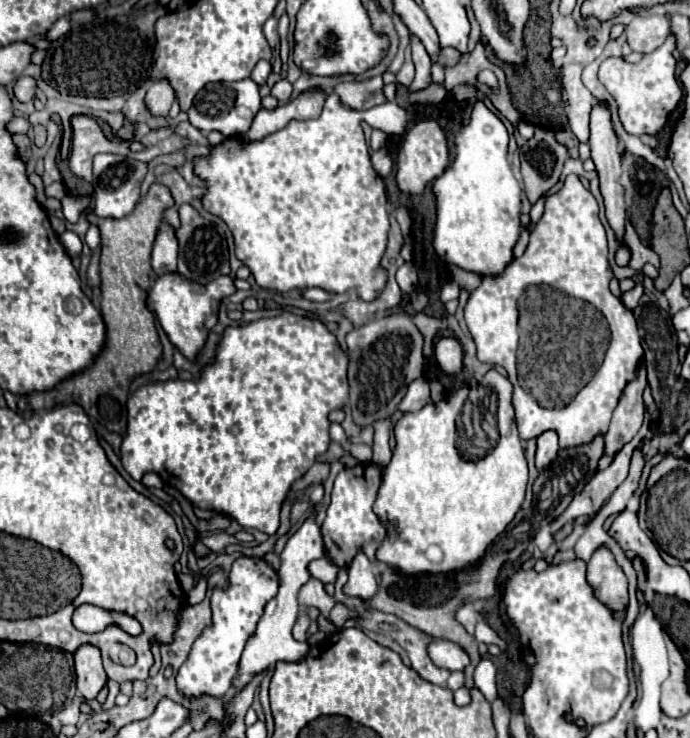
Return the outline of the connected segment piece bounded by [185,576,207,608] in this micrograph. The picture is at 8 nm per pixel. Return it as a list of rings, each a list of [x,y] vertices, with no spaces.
[[[201,576],[199,584],[187,594],[187,598],[185,598],[185,608],[187,608],[187,606],[193,606],[193,604],[199,604],[199,602],[205,598],[205,592],[207,592],[207,577]]]

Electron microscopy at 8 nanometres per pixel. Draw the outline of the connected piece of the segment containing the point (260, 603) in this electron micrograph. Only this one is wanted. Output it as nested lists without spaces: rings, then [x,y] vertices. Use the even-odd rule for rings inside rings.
[[[241,556],[233,562],[227,588],[215,588],[211,594],[211,608],[213,608],[211,626],[207,626],[193,642],[189,658],[177,672],[177,686],[179,690],[183,690],[183,694],[187,696],[229,694],[233,686],[233,678],[237,676],[239,670],[241,652],[247,640],[255,634],[265,604],[271,598],[275,598],[277,590],[279,590],[279,576],[263,558]]]

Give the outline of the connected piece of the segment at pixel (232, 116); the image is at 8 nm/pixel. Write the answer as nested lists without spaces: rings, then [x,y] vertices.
[[[245,78],[239,82],[207,84],[203,90],[199,90],[187,114],[189,122],[201,132],[217,130],[223,136],[235,136],[235,134],[245,134],[251,128],[251,122],[257,112],[259,112],[259,86],[251,78]]]

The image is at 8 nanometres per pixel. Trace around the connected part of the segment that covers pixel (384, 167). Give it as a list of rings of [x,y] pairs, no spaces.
[[[385,148],[373,152],[373,154],[371,154],[371,162],[373,162],[373,168],[379,172],[379,176],[383,176],[383,178],[385,178],[385,176],[391,172],[391,168],[393,168],[393,160],[391,160],[391,156],[387,154]]]

